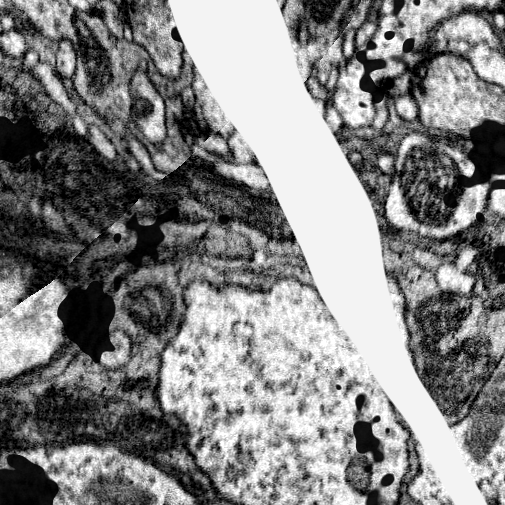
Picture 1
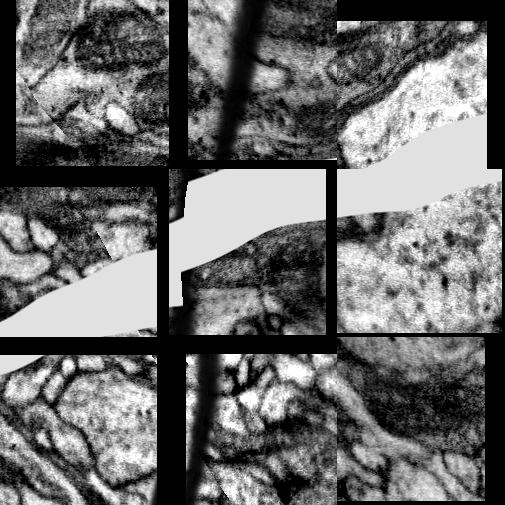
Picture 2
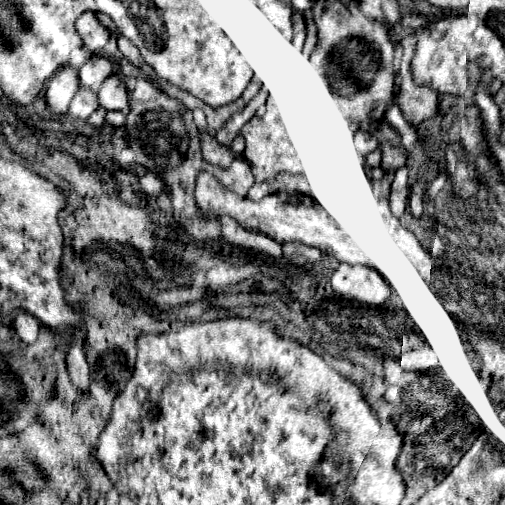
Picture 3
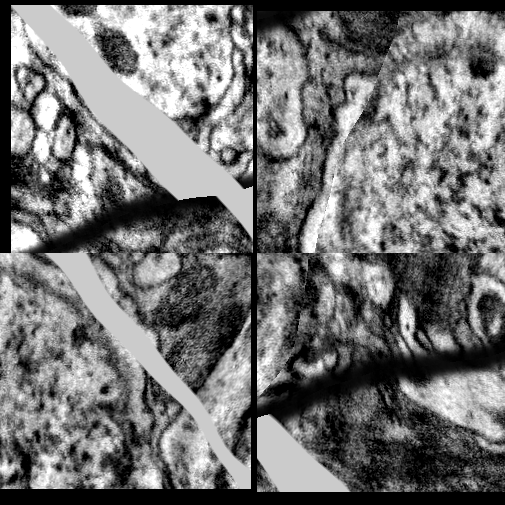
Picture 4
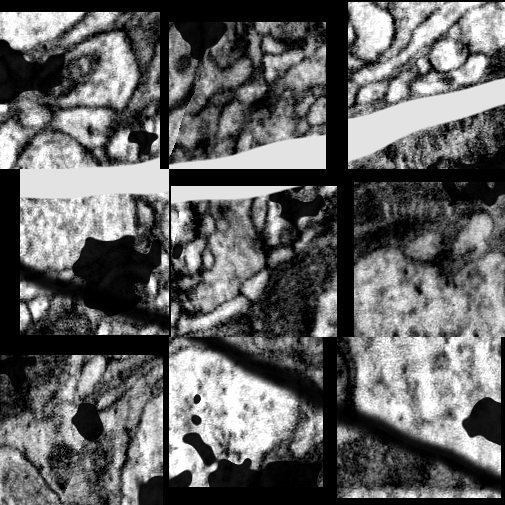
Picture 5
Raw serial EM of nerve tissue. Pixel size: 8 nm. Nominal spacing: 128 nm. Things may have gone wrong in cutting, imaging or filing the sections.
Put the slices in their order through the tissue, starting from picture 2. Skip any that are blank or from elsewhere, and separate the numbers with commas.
2, 5, 1, 3, 4

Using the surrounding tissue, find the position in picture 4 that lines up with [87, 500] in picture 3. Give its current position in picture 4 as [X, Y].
[329, 242]

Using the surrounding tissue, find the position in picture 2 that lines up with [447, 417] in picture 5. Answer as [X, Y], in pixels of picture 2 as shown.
[442, 101]

